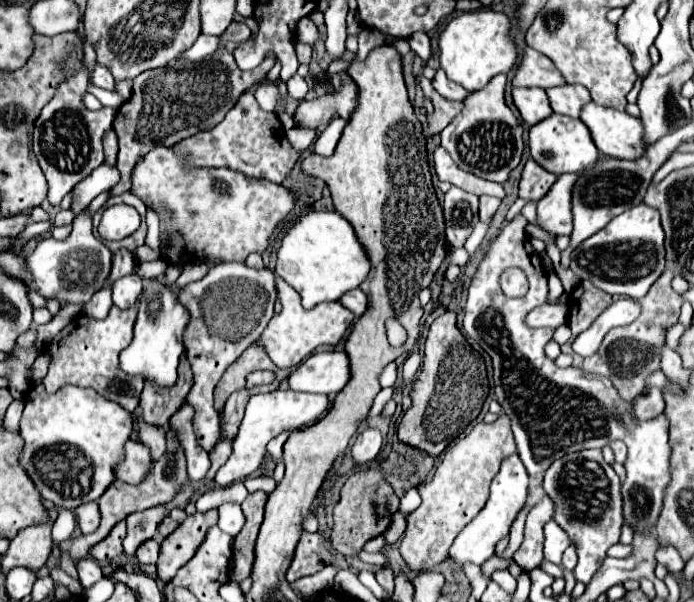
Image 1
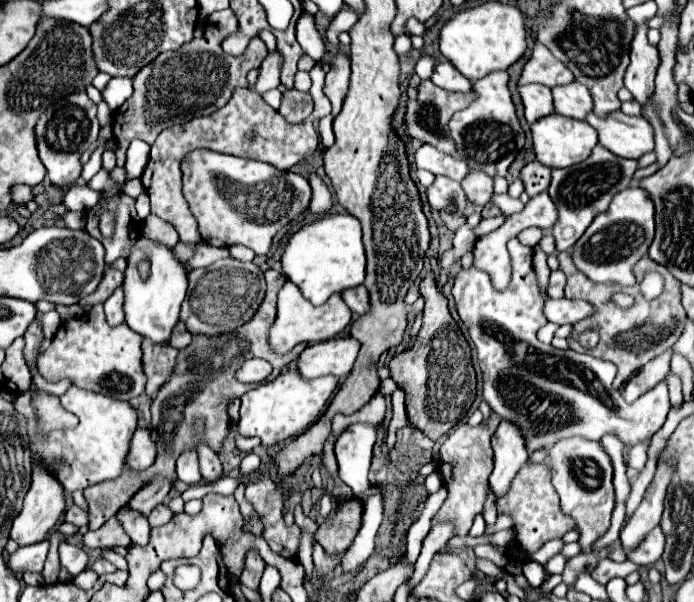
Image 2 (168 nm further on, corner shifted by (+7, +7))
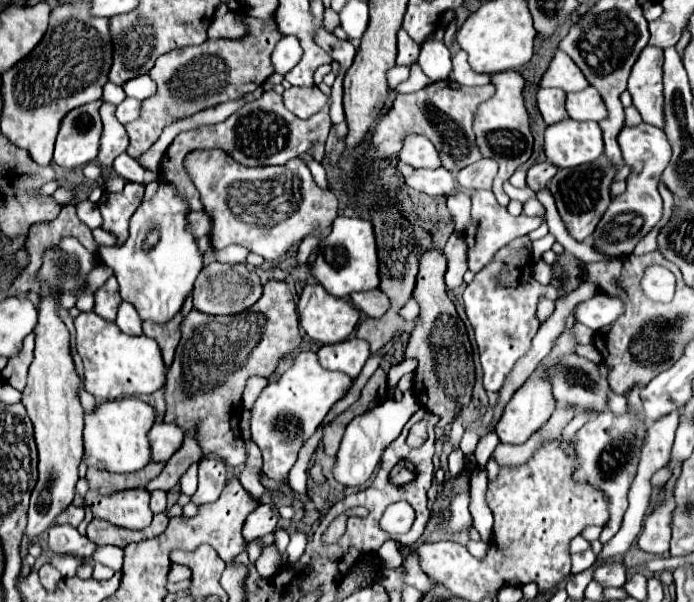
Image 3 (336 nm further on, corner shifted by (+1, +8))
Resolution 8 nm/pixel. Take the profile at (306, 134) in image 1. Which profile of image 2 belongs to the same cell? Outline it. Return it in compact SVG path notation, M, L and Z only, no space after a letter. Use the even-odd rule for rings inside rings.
M290 89L282 95L282 105L278 109L282 117L286 117L288 123L304 121L312 113L312 97L310 93L302 93L298 89Z

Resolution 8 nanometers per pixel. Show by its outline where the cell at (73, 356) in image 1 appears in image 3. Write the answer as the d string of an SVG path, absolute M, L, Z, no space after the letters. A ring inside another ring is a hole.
M82 312L74 318L76 326L76 350L84 362L84 388L98 400L116 400L152 394L166 382L164 364L154 340L142 336L124 334L114 322L100 318L94 312Z

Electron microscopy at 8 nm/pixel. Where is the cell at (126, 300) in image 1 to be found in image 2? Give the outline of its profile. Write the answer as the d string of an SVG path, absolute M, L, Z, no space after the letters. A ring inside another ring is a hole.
M122 287L114 291L114 295L104 303L104 311L106 311L106 321L114 327L114 325L120 325L124 323L124 309L122 309L122 303L124 303L124 295L122 295Z

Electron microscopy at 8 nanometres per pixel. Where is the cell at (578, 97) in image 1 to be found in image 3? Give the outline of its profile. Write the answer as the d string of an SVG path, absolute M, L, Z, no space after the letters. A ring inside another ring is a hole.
M588 86L580 92L566 94L566 112L574 120L600 122L606 116L606 106L602 104L602 98L598 96L596 88Z

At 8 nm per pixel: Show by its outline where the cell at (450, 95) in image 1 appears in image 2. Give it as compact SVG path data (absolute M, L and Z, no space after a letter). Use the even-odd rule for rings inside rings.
M442 61L436 65L432 83L448 91L472 91L472 81L458 73L458 69L450 61Z

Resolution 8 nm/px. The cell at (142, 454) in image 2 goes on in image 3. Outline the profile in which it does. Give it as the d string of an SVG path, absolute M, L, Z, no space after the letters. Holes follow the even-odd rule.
M154 424L152 430L148 432L150 440L150 450L152 450L152 462L168 462L172 454L180 448L184 440L182 428L176 424Z

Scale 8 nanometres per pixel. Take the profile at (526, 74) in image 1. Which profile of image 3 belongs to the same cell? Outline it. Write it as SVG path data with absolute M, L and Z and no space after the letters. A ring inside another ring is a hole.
M556 50L554 58L548 64L548 70L540 78L540 86L560 88L564 92L578 92L586 88L588 82L580 68L562 50Z

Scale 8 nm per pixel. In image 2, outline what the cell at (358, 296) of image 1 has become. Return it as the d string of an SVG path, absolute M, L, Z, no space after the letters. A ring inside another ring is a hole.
M362 285L354 287L354 289L346 289L342 293L342 299L350 307L350 311L356 315L364 315L370 309L370 295L368 295L368 289Z

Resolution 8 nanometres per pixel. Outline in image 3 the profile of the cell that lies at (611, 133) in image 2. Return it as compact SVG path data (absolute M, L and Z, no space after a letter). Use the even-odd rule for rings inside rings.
M646 122L638 126L624 126L618 134L618 144L622 150L622 158L628 166L632 166L632 174L628 176L628 188L624 194L612 198L608 210L594 230L594 250L606 256L628 256L634 252L636 244L662 220L662 198L658 194L660 176L670 160L670 144L662 128L650 126Z

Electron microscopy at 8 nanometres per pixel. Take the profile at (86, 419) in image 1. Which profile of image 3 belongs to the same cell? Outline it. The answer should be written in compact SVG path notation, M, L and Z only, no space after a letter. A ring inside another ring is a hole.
M138 398L98 402L94 412L84 414L84 456L88 468L110 474L126 474L144 468L150 462L148 430L154 424L154 408Z

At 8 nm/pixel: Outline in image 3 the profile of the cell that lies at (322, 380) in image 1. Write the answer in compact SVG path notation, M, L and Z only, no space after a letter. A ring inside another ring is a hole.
M356 336L338 344L322 346L318 350L318 362L322 368L344 372L350 378L356 378L362 372L368 356L370 356L368 342Z

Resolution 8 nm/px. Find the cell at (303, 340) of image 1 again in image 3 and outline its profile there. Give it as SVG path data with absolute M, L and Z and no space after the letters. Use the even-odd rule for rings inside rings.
M306 284L302 288L296 310L298 310L300 326L306 330L306 334L312 340L316 340L320 344L336 344L336 342L346 340L354 332L354 328L360 320L360 312L350 304L350 300L334 298L334 296L326 294L320 284Z

